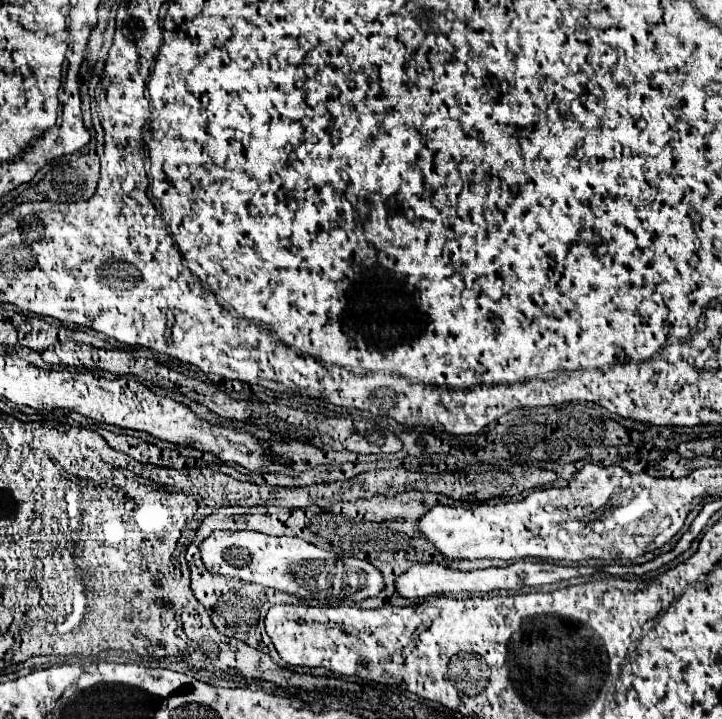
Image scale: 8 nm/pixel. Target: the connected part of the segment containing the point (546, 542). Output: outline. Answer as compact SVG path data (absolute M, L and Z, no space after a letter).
M588 463L574 481L566 487L552 487L534 491L524 501L502 503L502 505L476 505L476 507L446 507L436 505L420 519L420 531L430 539L432 545L446 559L568 559L568 561L586 561L586 559L636 559L648 551L660 549L668 543L684 525L688 513L700 499L684 499L684 479L672 477L650 477L648 473L628 473L618 465L600 467Z

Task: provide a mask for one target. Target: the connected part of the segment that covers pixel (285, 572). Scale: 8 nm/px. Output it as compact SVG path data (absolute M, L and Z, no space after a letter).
M214 531L200 545L202 561L214 575L238 577L242 581L280 589L298 595L310 605L358 605L368 597L376 597L384 587L382 573L368 561L354 557L338 557L298 537L270 537L256 531Z

